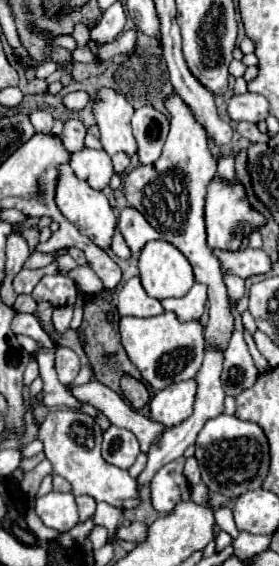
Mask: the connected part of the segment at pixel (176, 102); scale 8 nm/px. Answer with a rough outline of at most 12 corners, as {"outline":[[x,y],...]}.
{"outline":[[176,93],[162,157],[130,171],[128,203],[184,253],[208,287],[206,343],[234,319],[206,243],[204,195],[216,159]]}

